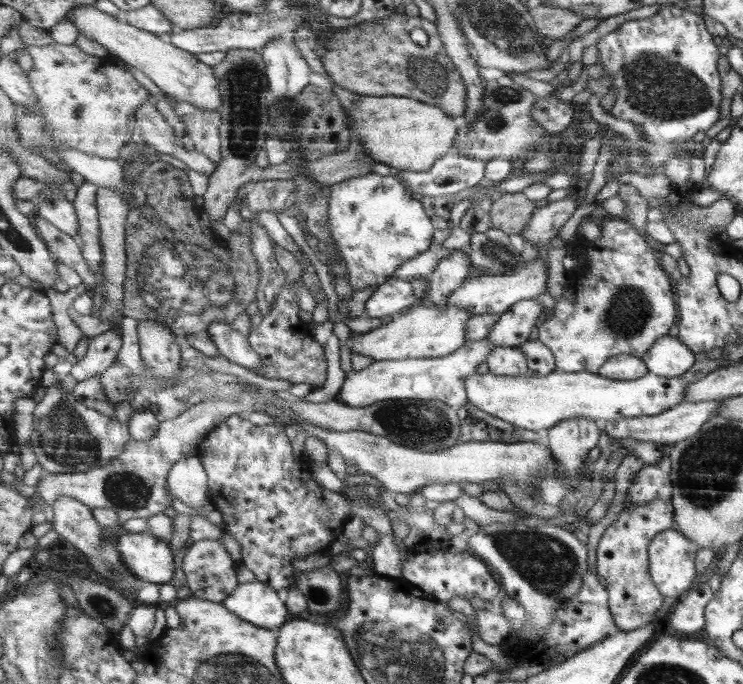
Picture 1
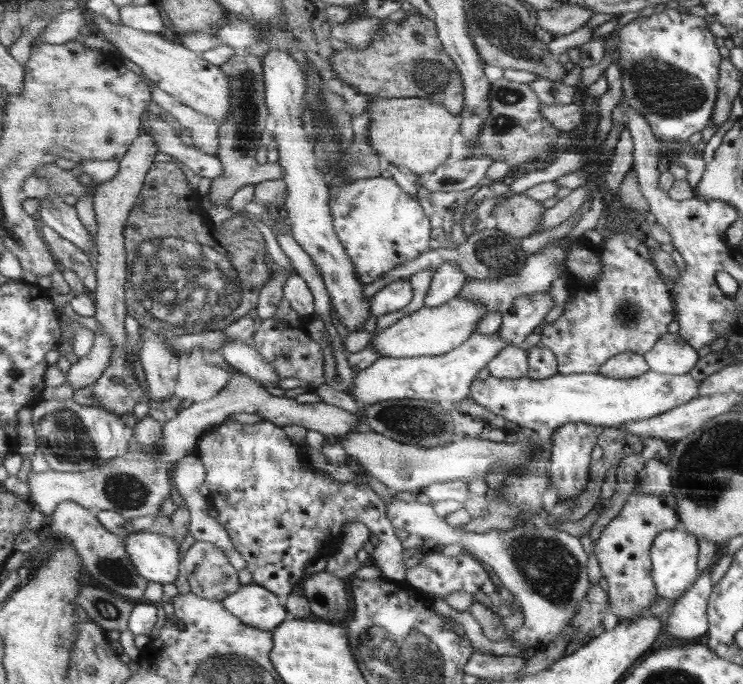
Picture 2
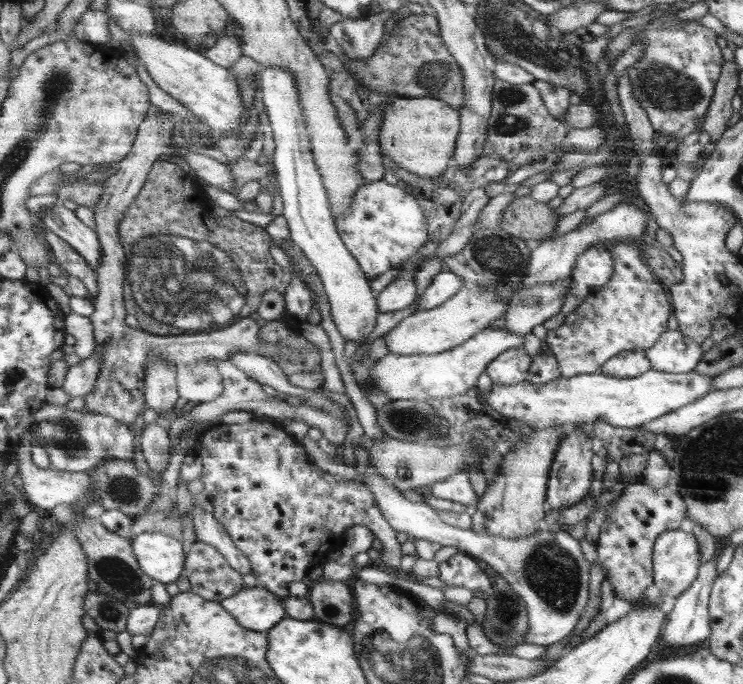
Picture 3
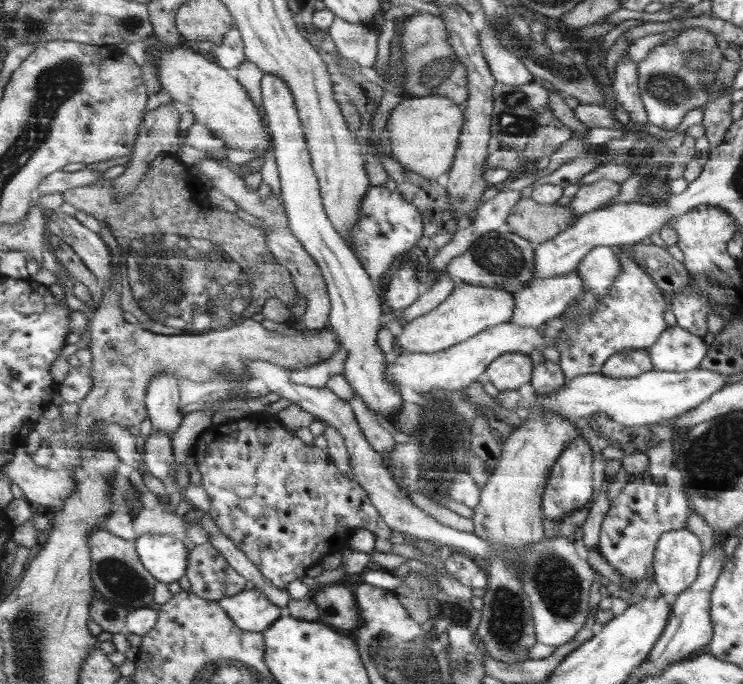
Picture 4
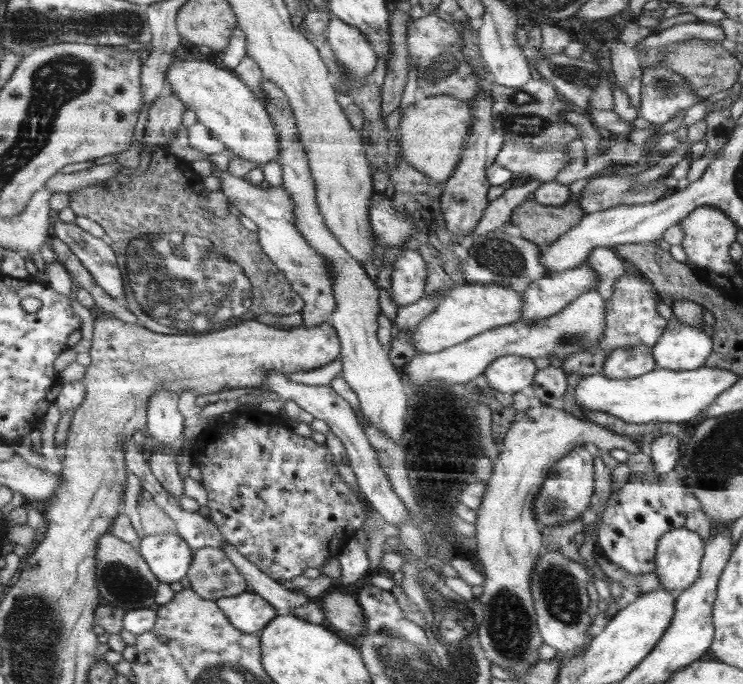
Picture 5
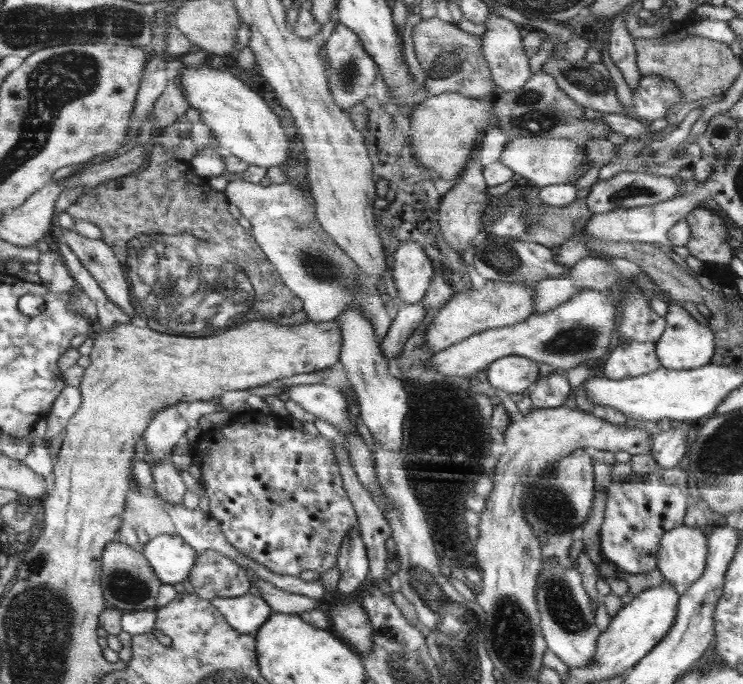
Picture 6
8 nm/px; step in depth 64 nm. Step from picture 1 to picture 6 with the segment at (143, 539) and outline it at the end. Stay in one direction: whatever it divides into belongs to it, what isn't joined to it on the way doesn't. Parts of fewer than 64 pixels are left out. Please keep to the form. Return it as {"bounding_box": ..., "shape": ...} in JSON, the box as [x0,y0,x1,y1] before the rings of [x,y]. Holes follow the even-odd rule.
{"bounding_box":[143,533,197,584],"shape":[[[176,533],[161,534],[149,540],[143,549],[163,584],[182,583],[197,562],[197,550]]]}

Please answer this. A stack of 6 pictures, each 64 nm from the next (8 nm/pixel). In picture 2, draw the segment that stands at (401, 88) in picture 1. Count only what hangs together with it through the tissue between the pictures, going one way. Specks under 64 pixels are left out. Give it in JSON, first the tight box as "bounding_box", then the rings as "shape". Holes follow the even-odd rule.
{"bounding_box":[330,14,465,115],"shape":[[[409,14],[400,21],[383,19],[372,44],[358,50],[354,44],[338,43],[330,56],[330,63],[341,82],[354,86],[363,94],[375,98],[421,98],[443,104],[456,115],[465,109],[461,72],[444,49],[436,23],[422,14]],[[416,36],[422,36],[422,40],[416,39]]]}

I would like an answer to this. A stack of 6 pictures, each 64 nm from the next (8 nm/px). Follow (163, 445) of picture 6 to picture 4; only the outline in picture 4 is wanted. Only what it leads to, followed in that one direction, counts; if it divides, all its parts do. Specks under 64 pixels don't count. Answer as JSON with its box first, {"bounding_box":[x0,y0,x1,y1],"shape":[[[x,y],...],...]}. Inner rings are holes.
{"bounding_box":[147,374,184,438],"shape":[[[158,374],[150,386],[147,397],[149,417],[157,432],[166,434],[168,438],[180,428],[184,413],[178,406],[179,391],[177,379],[172,374]]]}

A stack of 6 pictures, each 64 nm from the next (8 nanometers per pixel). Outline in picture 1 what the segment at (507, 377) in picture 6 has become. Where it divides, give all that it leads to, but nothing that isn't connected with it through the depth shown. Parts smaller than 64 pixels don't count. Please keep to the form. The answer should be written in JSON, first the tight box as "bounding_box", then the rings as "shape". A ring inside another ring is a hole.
{"bounding_box":[486,346,528,376],"shape":[[[501,346],[492,348],[486,364],[492,374],[498,376],[527,376],[528,359],[519,347]]]}

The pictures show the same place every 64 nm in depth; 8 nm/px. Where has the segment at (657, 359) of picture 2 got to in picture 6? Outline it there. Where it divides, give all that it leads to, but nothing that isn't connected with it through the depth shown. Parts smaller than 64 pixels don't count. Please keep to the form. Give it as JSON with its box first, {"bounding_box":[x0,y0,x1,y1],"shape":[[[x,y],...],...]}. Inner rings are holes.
{"bounding_box":[656,302,717,370],"shape":[[[668,302],[669,311],[666,314],[666,330],[656,344],[657,356],[661,367],[672,370],[694,369],[709,365],[717,352],[717,341],[714,330],[708,325],[702,326],[692,314],[682,307],[682,303]]]}

